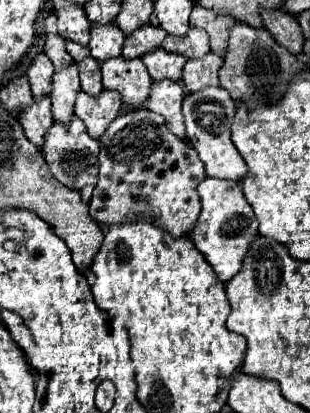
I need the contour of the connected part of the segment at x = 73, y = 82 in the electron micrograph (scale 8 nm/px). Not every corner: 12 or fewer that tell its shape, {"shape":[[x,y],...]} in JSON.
{"shape":[[78,65],[64,67],[52,79],[52,115],[70,123],[80,91]]}

